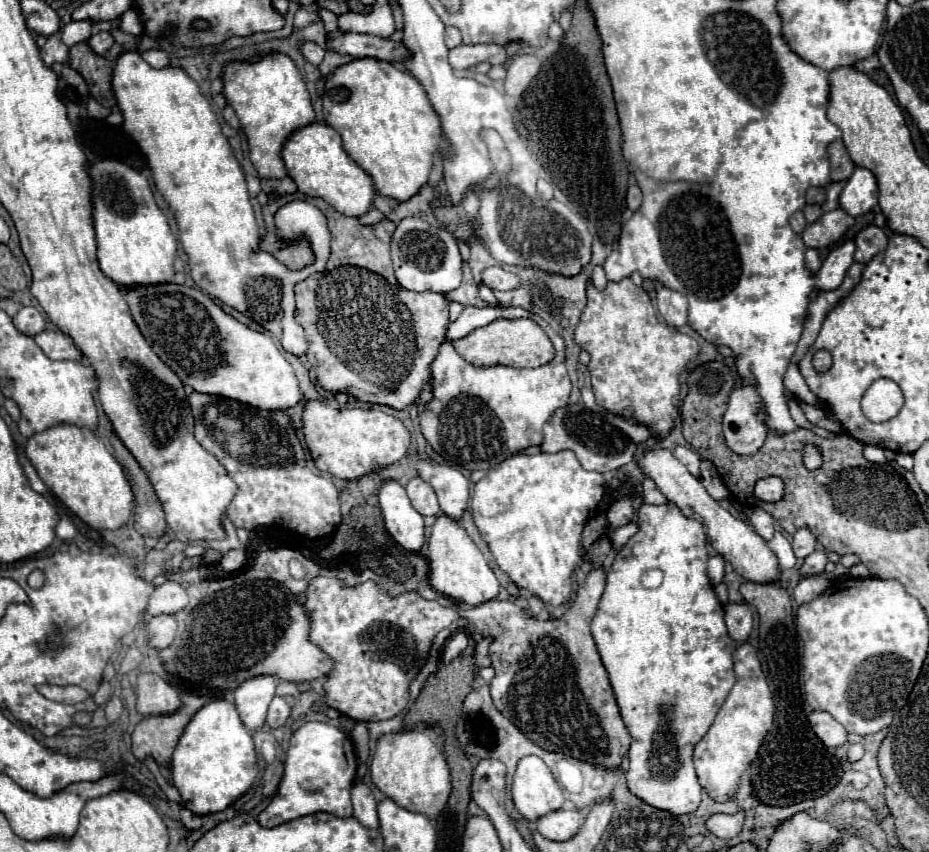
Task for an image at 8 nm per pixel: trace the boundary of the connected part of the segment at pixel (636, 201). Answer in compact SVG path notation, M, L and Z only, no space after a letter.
M636 184L628 188L626 204L628 204L628 208L630 208L630 210L638 210L638 208L640 208L640 204L642 204L642 192L640 192L640 188L638 188Z

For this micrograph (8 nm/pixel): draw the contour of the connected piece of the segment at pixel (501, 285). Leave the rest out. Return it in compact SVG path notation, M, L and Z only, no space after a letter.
M500 266L488 268L482 272L482 282L492 290L516 290L520 288L520 276L514 272L506 272Z

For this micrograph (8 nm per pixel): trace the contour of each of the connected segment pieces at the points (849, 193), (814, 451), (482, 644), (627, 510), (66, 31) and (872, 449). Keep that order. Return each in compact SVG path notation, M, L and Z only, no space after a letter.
M856 168L848 184L840 194L840 208L850 216L860 216L870 212L878 204L876 178L866 168Z
M809 445L809 453L807 459L804 459L804 464L809 470L815 470L822 464L822 454L814 445Z
M476 638L476 648L474 648L474 666L482 668L490 664L490 658L486 658L486 646L490 642L486 642L486 638Z
M628 496L620 498L608 510L608 528L612 530L612 528L618 528L618 526L624 526L632 518L634 518L634 502L632 502L632 498L628 498Z
M82 20L82 22L70 22L62 28L62 42L70 48L78 42L84 42L90 38L90 28L92 28L92 22L88 20Z
M866 444L864 446L864 458L868 462L876 462L876 464L884 464L886 462L886 456L884 456L884 450L880 446L872 446L872 444Z

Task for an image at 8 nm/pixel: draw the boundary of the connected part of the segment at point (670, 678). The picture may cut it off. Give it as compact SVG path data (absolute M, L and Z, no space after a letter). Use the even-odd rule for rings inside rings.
M666 502L662 506L650 506L650 504L642 504L640 506L640 512L638 512L638 524L640 524L640 530L638 534L634 534L634 538L630 538L630 542L616 554L616 560L606 576L606 590L600 598L600 604L598 604L598 612L592 620L592 636L594 636L594 642L596 642L596 648L598 648L598 654L602 658L602 664L608 672L608 678L610 678L610 686L616 694L616 702L618 702L618 708L620 708L620 714L624 718L624 724L632 736L632 746L630 746L630 752L628 752L628 772L626 772L626 780L628 780L628 790L638 796L640 800L644 800L646 804L658 808L658 810L666 810L670 814L690 814L698 808L700 804L700 796L702 796L702 786L698 784L698 776L694 772L694 764L692 764L692 750L696 746L696 742L700 738L704 738L704 734L708 732L708 728L712 726L722 702L726 700L728 692L732 690L734 686L734 670L732 670L732 642L730 642L730 636L726 634L726 624L724 624L724 606L720 604L716 592L714 592L714 586L706 574L706 562L708 562L708 552L706 552L706 534L702 530L702 524L698 520L692 520L692 518L686 518L678 506L674 506L672 502ZM652 570L660 570L662 572L662 580L658 586L648 586L646 576L652 572Z

